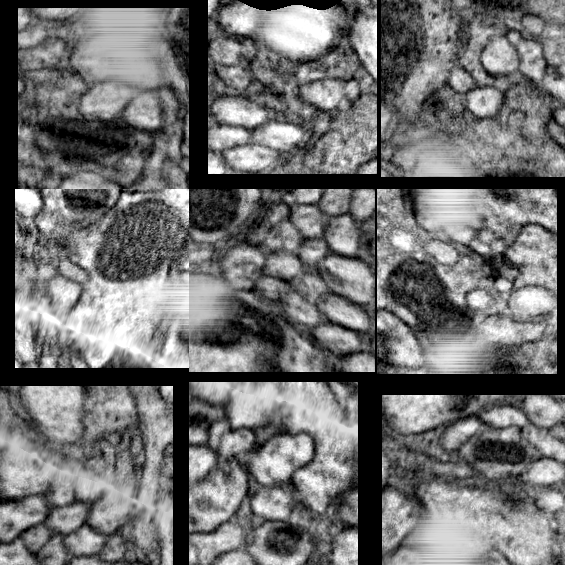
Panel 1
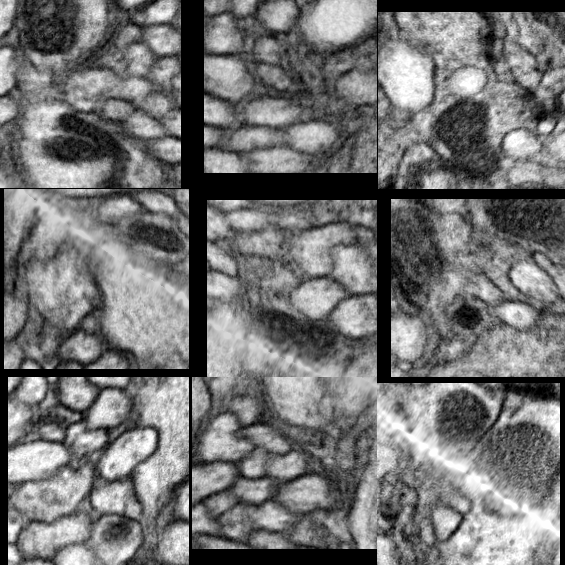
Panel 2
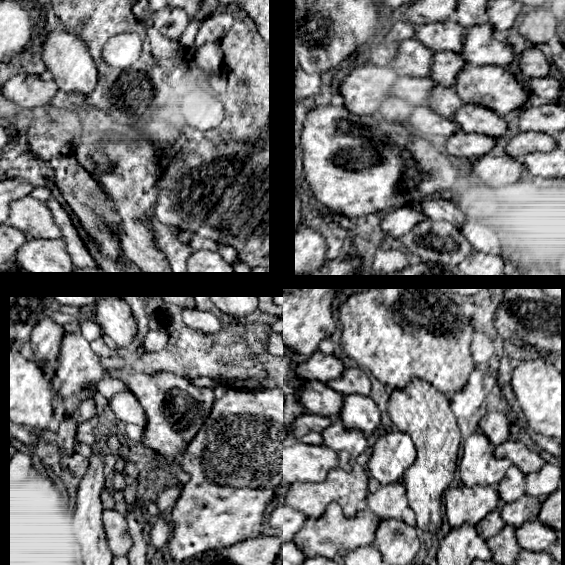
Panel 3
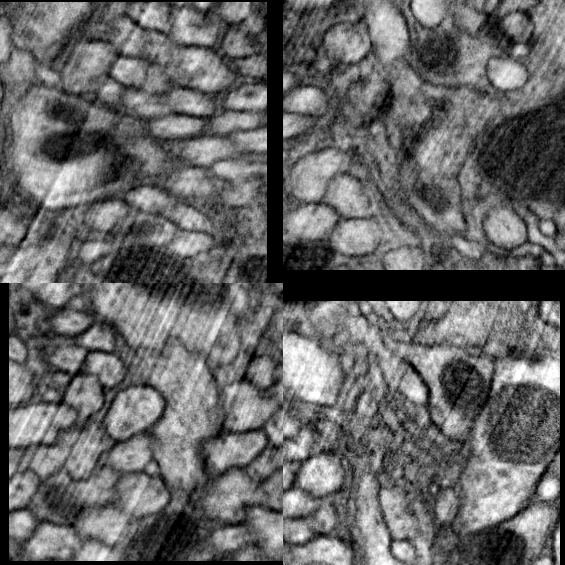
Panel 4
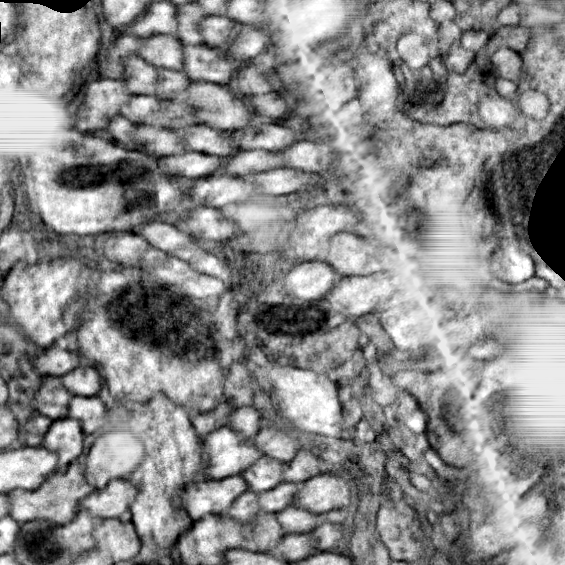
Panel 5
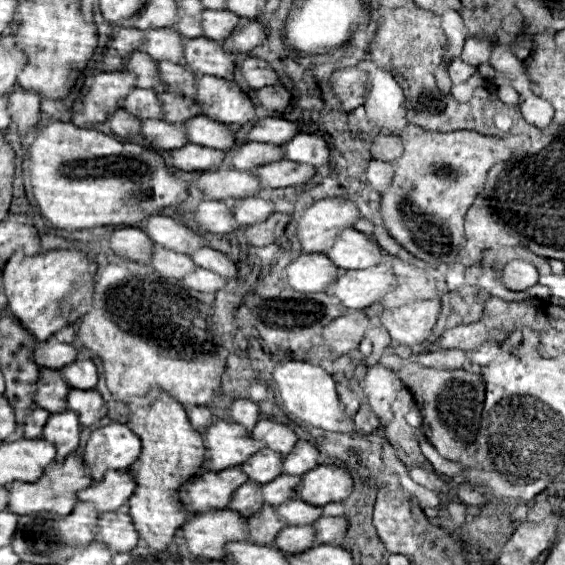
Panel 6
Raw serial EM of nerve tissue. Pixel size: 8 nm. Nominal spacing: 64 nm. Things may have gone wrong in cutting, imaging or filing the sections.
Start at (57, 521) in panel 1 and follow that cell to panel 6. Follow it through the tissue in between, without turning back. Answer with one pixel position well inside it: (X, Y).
(285, 488)

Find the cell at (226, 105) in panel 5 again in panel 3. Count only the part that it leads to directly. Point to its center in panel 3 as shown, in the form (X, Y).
(489, 87)

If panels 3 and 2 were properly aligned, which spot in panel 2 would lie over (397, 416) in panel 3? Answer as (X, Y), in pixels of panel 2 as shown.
(149, 409)

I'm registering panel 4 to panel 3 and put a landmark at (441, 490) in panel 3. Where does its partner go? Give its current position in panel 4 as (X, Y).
(195, 439)

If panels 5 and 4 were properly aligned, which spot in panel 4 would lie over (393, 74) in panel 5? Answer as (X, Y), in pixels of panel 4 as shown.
(406, 32)

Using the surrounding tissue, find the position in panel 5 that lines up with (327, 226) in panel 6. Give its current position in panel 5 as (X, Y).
(330, 233)

